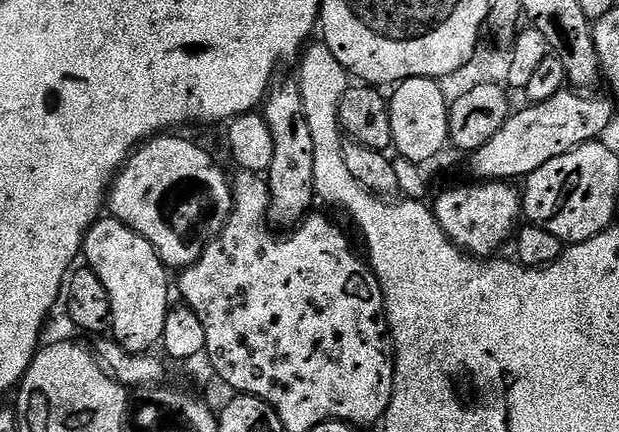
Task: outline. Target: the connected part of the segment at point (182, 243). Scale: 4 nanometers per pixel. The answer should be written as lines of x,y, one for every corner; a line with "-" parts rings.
164,133
155,136
153,139
146,140
142,145
135,148
127,157
127,162
123,164
122,171
118,172
115,177
114,183
111,184
109,192
109,211
114,218
119,219
129,229
136,231
138,235
143,235
146,239
151,242
155,252
161,257
161,261
166,263
168,268
171,269
182,269
185,267
192,267
198,259
203,256
207,246
211,244
213,240
220,233
223,232
223,227
227,224
227,219
231,215
231,211
235,207
235,197
233,194
233,183
227,175
218,167
217,164
211,160
211,155
203,147
198,147
195,143
190,143
187,139
178,139
178,134
175,133

